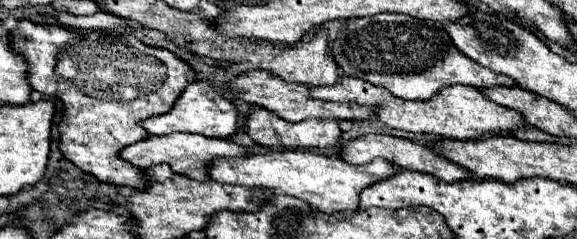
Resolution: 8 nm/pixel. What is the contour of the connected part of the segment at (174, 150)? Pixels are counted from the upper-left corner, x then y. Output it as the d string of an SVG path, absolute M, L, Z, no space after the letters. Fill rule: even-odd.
M161 135L161 137L145 137L139 143L133 143L125 149L121 149L119 157L141 171L149 169L153 165L159 165L159 163L167 163L179 175L185 175L195 181L207 181L209 177L205 175L205 169L207 169L209 161L213 161L217 157L241 157L245 153L247 153L245 147L231 143L227 139L209 139L209 137L201 137L201 135Z

